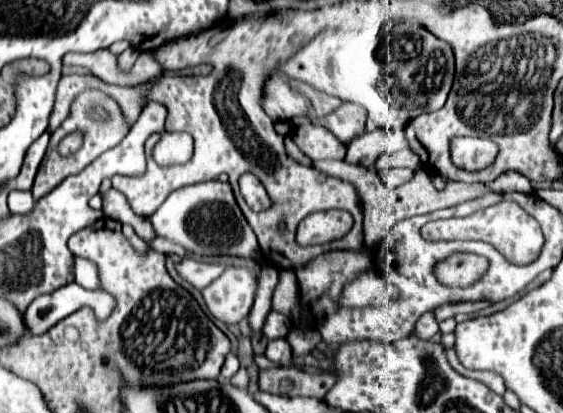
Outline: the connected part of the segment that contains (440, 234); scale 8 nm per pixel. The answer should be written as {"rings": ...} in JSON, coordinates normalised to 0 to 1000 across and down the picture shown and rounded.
{"rings":[[[883,496],[883,516],[867,525],[835,521],[835,525],[821,525],[821,530],[789,530],[789,535],[767,535],[753,550],[750,559],[753,579],[849,579],[849,584],[863,584],[870,593],[877,593],[906,637],[917,642],[938,642],[945,632],[956,627],[959,603],[966,593],[966,569],[959,545],[952,533],[940,523],[922,496],[902,496],[890,504]]]}

